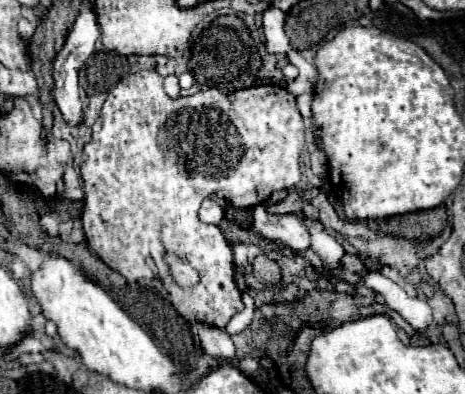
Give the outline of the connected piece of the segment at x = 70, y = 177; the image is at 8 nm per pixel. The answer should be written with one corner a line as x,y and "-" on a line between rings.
67,166
65,174
63,174
63,180
65,180
65,196
69,200
81,200
83,198
83,190
81,190
79,172
73,166

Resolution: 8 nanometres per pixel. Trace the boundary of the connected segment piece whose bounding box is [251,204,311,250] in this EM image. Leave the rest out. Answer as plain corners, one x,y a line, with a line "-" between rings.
263,204
253,208
253,228
259,236
267,240
281,240
291,250
305,250
311,246
309,232
299,222
295,214
271,214

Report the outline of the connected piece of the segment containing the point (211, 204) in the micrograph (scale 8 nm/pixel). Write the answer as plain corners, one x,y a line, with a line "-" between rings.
203,200
199,210
199,220
205,224
219,224
223,218
223,208
215,200

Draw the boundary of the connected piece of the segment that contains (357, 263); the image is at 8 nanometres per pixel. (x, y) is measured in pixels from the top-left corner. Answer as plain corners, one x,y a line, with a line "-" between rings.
345,254
337,266
337,270
349,270
353,274
359,274
363,270
363,262
359,260
359,256
351,256
351,254

